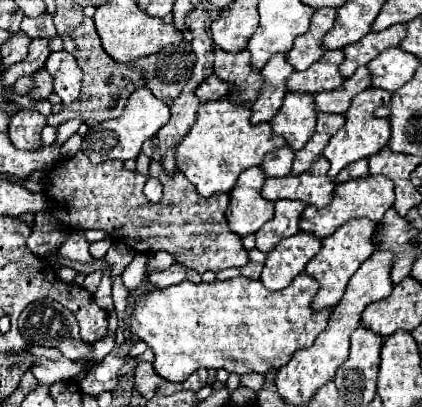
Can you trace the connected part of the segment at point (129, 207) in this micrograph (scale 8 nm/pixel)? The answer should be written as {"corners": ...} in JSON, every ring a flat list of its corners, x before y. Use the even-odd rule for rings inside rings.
{"corners":[[79,152,47,174,45,188,47,196,51,196,49,200,61,202,55,210,55,218,71,230,103,230,135,252,165,250,173,254,179,264,201,274,247,264,247,250,241,246,241,238,229,230,225,220,229,194,203,198,183,174,175,172,175,176,167,176,159,162,151,162,149,174,143,176,139,172,129,172,121,160,93,166,89,158],[149,178,157,178,163,184,163,198,159,204,149,202,143,194,143,186]]}

